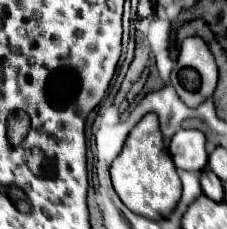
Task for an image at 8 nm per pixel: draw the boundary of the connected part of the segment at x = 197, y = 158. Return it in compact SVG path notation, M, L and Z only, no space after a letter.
M181 129L173 135L169 153L177 169L185 171L201 171L207 165L205 151L205 135L195 129Z

